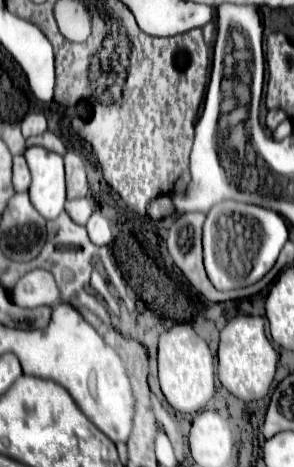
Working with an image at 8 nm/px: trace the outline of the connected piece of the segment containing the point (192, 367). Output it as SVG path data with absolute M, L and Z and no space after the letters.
M178 323L160 335L158 377L166 401L180 413L196 413L206 407L214 395L214 359L208 343L196 335L190 323Z

